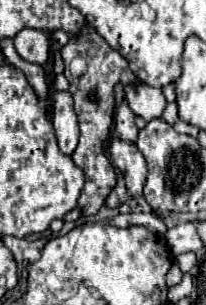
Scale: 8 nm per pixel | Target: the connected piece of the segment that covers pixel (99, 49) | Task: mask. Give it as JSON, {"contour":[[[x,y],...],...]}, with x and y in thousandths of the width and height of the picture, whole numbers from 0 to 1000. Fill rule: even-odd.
{"contour":[[[432,79],[403,92],[393,118],[345,125],[296,157],[296,177],[306,177],[306,203],[316,203],[316,249],[335,262],[335,302],[345,302],[354,334],[364,334],[354,354],[364,354],[364,374],[374,374],[374,393],[383,393],[383,426],[393,426],[383,472],[364,485],[364,498],[345,505],[345,518],[364,531],[364,544],[383,544],[422,577],[413,610],[403,610],[393,643],[383,643],[383,662],[374,662],[374,682],[393,689],[403,708],[442,708],[442,702],[481,695],[481,682],[510,669],[519,636],[549,623],[549,610],[568,597],[558,590],[558,551],[510,505],[510,472],[529,459],[529,433],[539,433],[539,407],[549,407],[549,367],[558,367],[549,282],[568,269],[587,269],[587,275],[655,269],[655,243],[626,230],[607,190],[587,177],[568,177],[549,157],[529,157],[529,144]],[[374,184],[422,203],[422,236],[383,256],[345,256],[335,203]]]}

